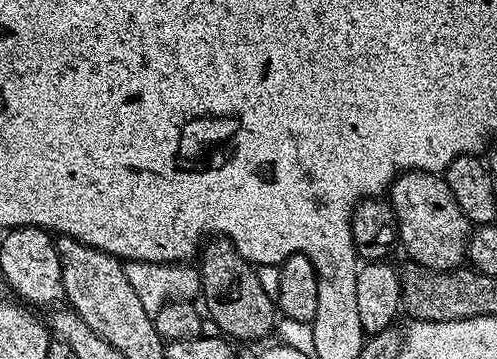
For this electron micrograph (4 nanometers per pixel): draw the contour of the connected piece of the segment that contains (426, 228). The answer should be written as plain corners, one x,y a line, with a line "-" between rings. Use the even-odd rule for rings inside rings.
402,171
393,180
387,202
396,219
396,238
405,246
412,262
432,271
451,271
462,266
467,255
471,224
459,209
449,186
440,174
432,171

